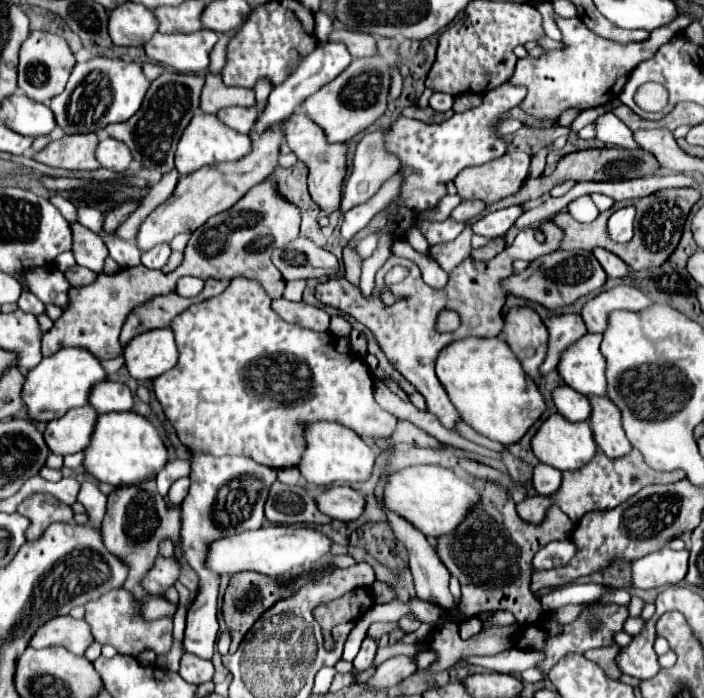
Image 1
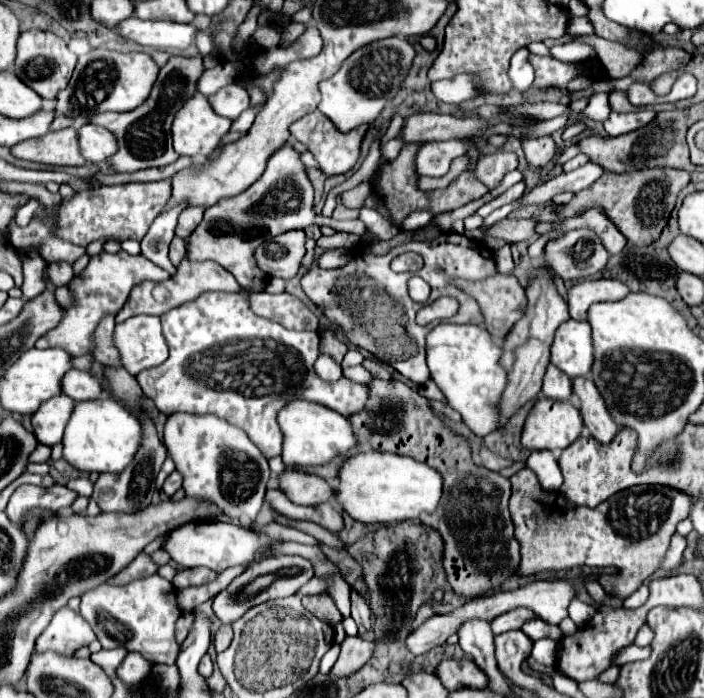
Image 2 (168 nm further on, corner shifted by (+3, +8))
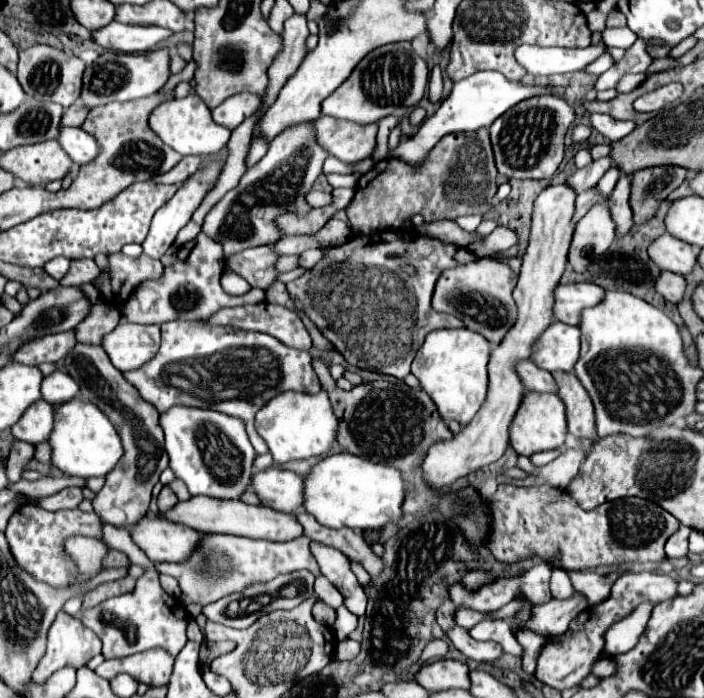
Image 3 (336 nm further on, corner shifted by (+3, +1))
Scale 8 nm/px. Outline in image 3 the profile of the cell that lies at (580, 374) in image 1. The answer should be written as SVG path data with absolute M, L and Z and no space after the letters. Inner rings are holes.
M553 321L535 343L531 361L545 371L571 371L579 359L579 327Z

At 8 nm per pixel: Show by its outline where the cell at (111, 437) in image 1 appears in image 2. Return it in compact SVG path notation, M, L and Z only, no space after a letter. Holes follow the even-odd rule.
M101 396L89 402L77 402L71 414L71 420L65 428L63 458L73 468L83 470L83 472L119 474L135 458L141 438L143 438L141 422L117 400L109 396Z

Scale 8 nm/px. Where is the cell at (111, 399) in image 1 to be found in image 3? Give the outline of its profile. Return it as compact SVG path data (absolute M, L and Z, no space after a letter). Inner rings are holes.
M55 371L55 373L43 377L41 391L43 391L43 399L47 403L59 405L59 403L65 403L69 399L75 399L79 387L65 371Z

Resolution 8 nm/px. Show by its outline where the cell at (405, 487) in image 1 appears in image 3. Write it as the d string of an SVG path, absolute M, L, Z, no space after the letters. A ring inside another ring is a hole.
M335 453L315 463L303 477L303 505L309 515L331 529L349 527L363 531L367 527L385 527L403 517L403 479L393 467L371 463L349 453Z

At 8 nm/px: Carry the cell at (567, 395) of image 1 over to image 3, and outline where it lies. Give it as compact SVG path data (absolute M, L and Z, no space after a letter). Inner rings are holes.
M523 361L517 363L517 371L519 371L519 379L523 379L523 387L527 387L527 391L537 391L537 393L555 393L555 379L551 377L551 373L535 367L533 361Z

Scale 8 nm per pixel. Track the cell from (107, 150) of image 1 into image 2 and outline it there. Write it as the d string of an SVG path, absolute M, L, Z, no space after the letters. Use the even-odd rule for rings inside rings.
M83 124L79 128L79 144L83 158L91 164L109 160L119 150L115 134L95 124Z

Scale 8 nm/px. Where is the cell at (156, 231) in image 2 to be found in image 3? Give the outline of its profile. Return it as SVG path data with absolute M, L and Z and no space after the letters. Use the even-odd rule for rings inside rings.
M209 163L205 169L197 171L197 173L175 193L175 197L155 213L155 217L153 217L153 221L151 221L151 229L149 229L149 233L147 233L145 241L143 241L143 253L145 253L145 255L149 255L151 259L161 259L161 257L165 255L165 251L167 251L167 249L171 247L171 243L175 241L177 233L191 221L193 211L199 207L199 203L203 201L203 197L207 195L207 191L213 187L213 183L217 181L219 173L221 173L221 165Z

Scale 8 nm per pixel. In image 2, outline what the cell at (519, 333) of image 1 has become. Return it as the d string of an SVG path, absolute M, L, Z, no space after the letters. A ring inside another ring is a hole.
M497 274L487 280L481 280L481 282L459 282L459 286L479 302L483 316L485 316L483 324L485 324L487 332L493 336L493 342L497 346L501 346L503 340L507 338L507 334L511 332L511 328L515 326L515 322L523 318L523 312L527 308L527 296L525 296L525 290L519 286L517 278Z

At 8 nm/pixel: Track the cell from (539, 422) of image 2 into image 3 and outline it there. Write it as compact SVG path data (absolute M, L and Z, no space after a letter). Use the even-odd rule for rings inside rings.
M529 393L523 395L523 403L519 405L519 411L515 413L515 419L511 423L511 435L509 443L511 447L525 457L531 457L537 451L549 451L559 449L565 443L567 437L567 419L565 419L565 405L555 393Z

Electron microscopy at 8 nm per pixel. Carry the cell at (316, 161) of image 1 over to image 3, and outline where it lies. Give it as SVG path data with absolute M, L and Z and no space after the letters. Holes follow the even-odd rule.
M319 117L315 121L317 129L317 143L333 157L355 163L365 157L371 157L375 149L375 135L377 125L359 125L347 123L335 117Z

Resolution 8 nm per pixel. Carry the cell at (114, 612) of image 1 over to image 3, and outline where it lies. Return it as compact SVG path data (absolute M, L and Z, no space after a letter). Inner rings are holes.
M102 523L103 538L106 543L121 552L124 552L131 562L140 564L145 573L137 579L137 585L131 593L111 597L103 601L101 605L83 611L81 621L97 633L97 637L103 641L103 655L105 659L117 659L117 657L129 657L153 647L163 647L171 655L177 655L185 643L187 643L187 611L183 605L175 599L171 599L159 585L159 573L155 571L155 565L135 545L127 529L116 528L109 523ZM173 601L173 607L171 607Z

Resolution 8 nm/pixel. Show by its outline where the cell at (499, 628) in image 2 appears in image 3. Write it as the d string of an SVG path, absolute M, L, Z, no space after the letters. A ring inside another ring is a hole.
M575 591L573 597L569 599L551 599L549 603L543 603L543 605L535 605L533 609L533 617L531 621L527 621L523 625L523 629L529 629L529 631L535 631L543 637L547 635L561 635L567 631L569 627L569 621L585 611L589 607L587 603L587 597L583 597L583 593Z

